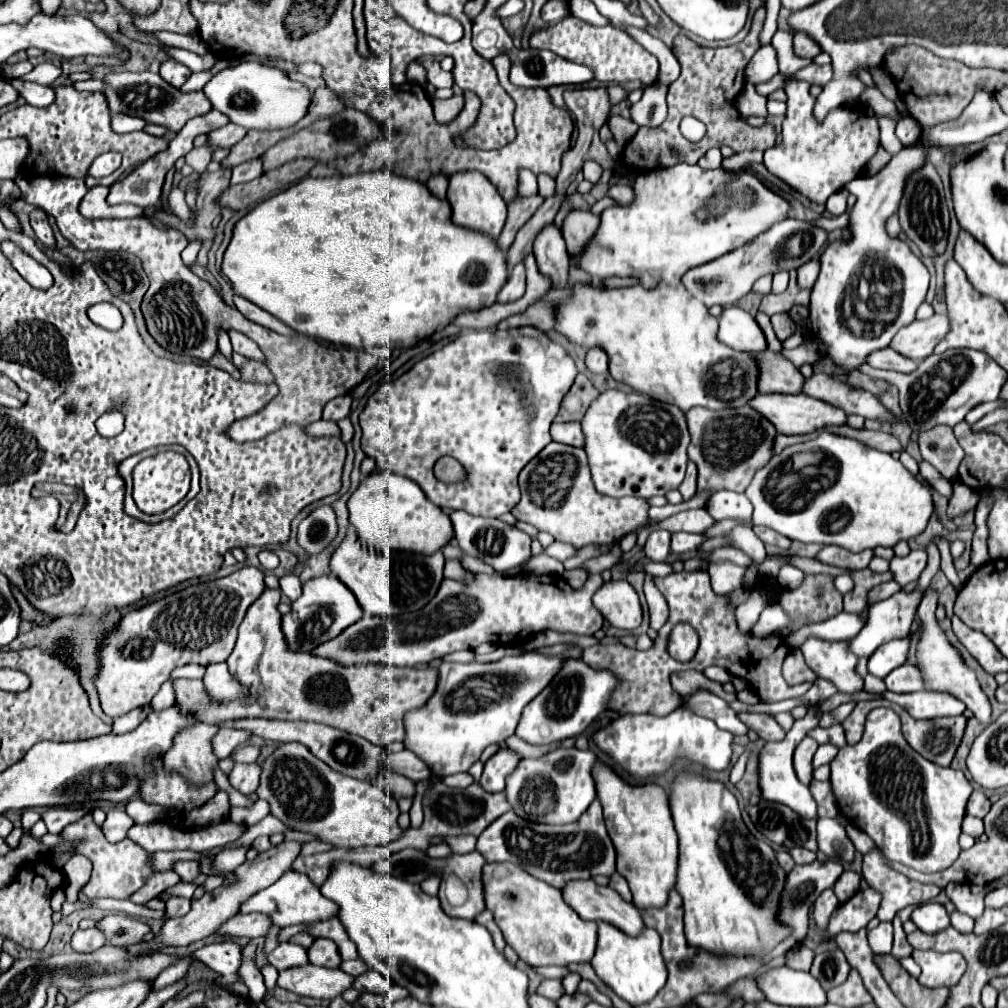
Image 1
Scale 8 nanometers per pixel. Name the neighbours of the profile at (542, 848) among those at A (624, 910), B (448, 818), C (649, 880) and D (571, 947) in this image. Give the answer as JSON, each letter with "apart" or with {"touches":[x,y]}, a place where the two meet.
{"A":{"touches":[574,880]},"B":{"touches":[493,821]},"C":{"touches":[607,833]},"D":{"touches":[526,871]}}

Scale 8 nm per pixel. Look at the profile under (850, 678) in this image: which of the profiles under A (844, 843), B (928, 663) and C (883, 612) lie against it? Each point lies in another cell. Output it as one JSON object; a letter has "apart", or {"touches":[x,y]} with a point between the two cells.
{"A":"apart","B":"apart","C":{"touches":[852,650]}}

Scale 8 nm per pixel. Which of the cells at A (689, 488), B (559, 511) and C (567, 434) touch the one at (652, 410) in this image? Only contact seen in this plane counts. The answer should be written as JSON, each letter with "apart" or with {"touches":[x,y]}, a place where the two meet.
{"A":{"touches":[684,475]},"B":{"touches":[602,492]},"C":{"touches":[582,433]}}

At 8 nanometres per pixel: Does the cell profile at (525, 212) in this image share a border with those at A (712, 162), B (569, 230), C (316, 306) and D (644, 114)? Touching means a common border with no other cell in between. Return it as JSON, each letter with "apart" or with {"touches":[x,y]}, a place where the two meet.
{"A":"apart","B":"apart","C":{"touches":[499,246]},"D":"apart"}

